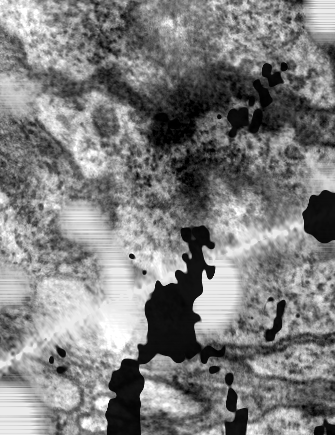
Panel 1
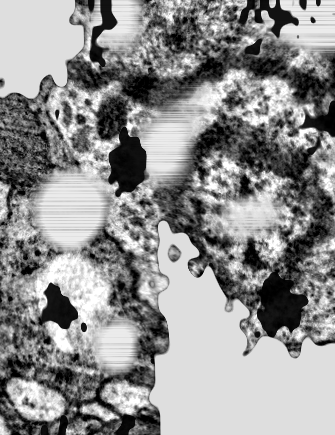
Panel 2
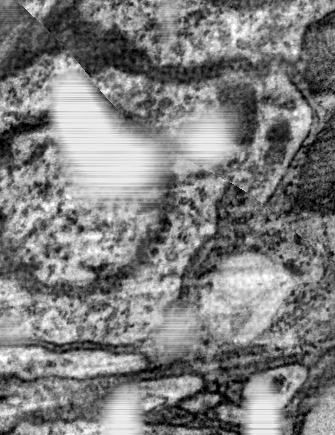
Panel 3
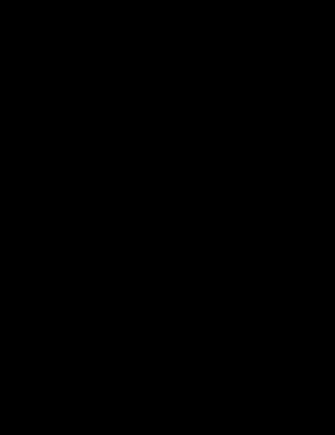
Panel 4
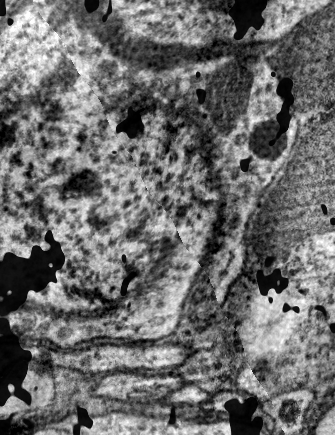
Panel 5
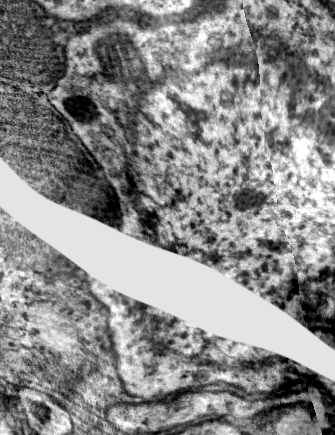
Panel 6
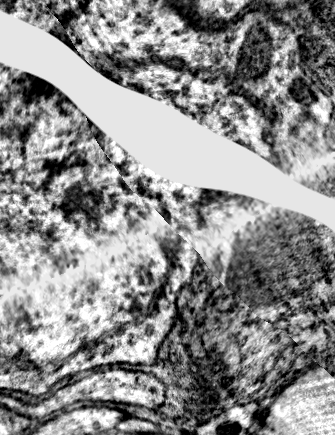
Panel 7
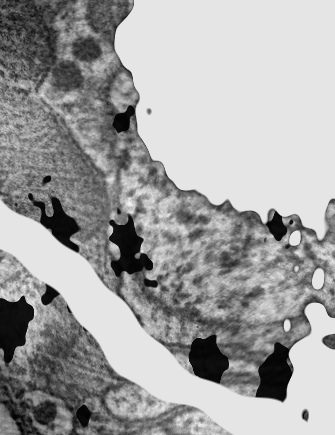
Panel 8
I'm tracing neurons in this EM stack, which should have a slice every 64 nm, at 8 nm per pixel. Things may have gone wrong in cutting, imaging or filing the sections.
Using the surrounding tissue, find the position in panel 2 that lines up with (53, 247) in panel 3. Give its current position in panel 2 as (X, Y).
(270, 265)

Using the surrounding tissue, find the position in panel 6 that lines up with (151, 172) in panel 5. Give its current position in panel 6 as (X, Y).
(214, 158)

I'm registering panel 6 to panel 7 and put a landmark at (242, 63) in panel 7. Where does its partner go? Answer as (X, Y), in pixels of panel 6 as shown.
(134, 56)

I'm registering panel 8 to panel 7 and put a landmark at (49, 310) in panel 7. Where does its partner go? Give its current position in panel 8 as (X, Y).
(288, 268)

